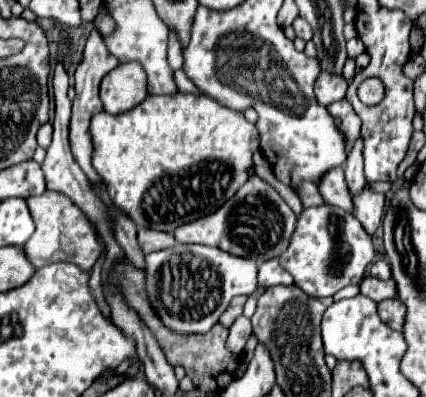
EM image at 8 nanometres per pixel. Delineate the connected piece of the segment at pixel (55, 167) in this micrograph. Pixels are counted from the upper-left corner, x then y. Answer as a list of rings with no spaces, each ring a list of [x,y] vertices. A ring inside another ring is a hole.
[[[57,63],[55,67],[55,77],[53,77],[53,95],[55,95],[55,117],[53,117],[53,141],[47,149],[47,157],[43,161],[43,173],[45,173],[45,181],[47,181],[47,189],[51,191],[59,191],[63,195],[67,195],[71,201],[75,201],[75,205],[99,227],[105,243],[107,243],[107,259],[103,265],[103,275],[107,275],[107,263],[111,263],[111,259],[123,259],[123,251],[119,251],[119,245],[115,243],[115,239],[111,239],[111,231],[105,225],[107,219],[103,219],[103,205],[99,203],[99,199],[95,199],[93,191],[91,191],[91,183],[87,179],[87,175],[81,171],[81,167],[75,163],[73,153],[69,149],[69,117],[71,117],[71,101],[67,97],[67,89],[69,89],[69,77],[67,71],[63,69],[61,63]]]

